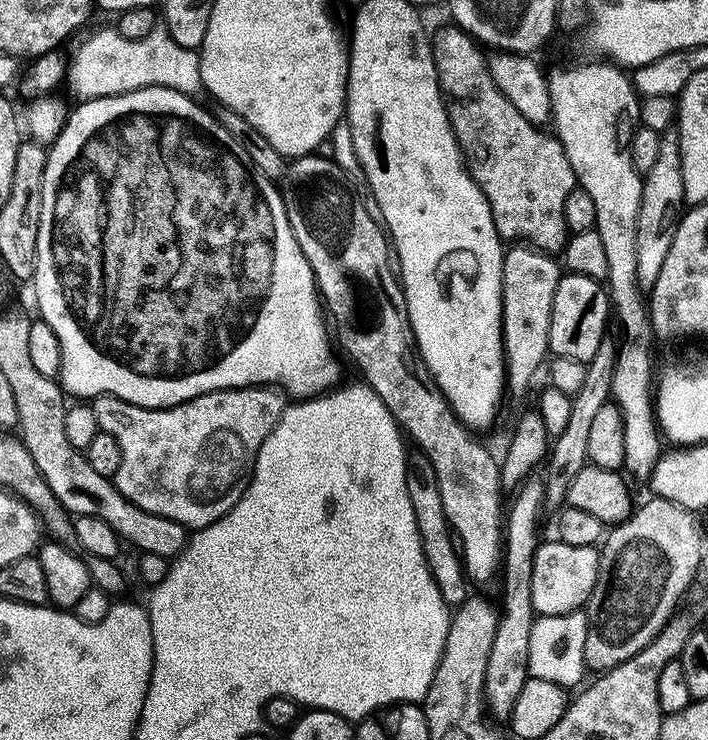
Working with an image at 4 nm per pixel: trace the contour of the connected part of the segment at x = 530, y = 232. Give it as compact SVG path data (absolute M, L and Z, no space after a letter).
M449 26L442 29L437 36L435 33L431 42L440 88L447 97L448 116L452 119L456 141L460 144L460 151L464 153L472 179L482 190L486 202L490 202L494 226L500 239L505 242L523 242L547 254L563 253L570 239L566 226L566 198L570 198L578 185L574 166L570 166L570 158L566 158L562 142L555 135L547 136L543 127L531 124L518 112L514 102L510 102L510 98L506 98L506 94L498 90L488 69L488 56L468 33Z

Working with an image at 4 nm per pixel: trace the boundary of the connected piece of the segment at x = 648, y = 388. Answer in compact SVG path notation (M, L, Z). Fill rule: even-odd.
M628 344L619 349L612 382L612 400L624 419L623 471L636 480L651 481L652 471L662 454L658 444L658 425L654 419L654 372L652 352L644 344Z

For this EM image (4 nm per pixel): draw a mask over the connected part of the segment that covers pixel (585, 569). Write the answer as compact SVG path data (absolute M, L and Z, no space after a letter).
M563 542L543 545L532 566L532 597L541 617L570 615L581 611L594 594L600 577L600 552L592 546L570 546Z

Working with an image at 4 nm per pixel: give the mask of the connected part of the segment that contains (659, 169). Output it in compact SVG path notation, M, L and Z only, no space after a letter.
M671 128L662 134L661 154L657 165L644 178L642 210L638 224L638 274L636 281L641 291L650 292L658 282L663 263L673 246L676 226L685 209L685 183L682 177L680 134Z

